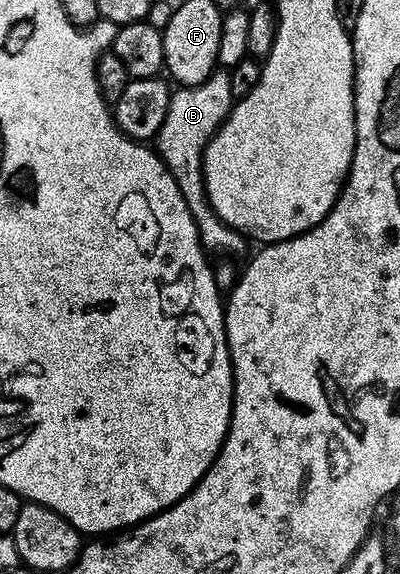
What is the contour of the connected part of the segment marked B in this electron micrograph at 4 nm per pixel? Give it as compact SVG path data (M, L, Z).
M222 67L215 68L204 83L178 87L171 92L168 115L164 115L164 123L160 123L156 138L158 158L169 167L172 179L176 179L176 187L180 187L180 195L184 195L184 203L188 203L188 211L196 223L203 249L207 254L214 256L215 253L218 259L229 258L229 253L242 253L248 244L247 238L231 225L224 224L220 215L216 215L212 203L208 203L202 170L204 151L214 133L225 123L235 100L229 72Z

